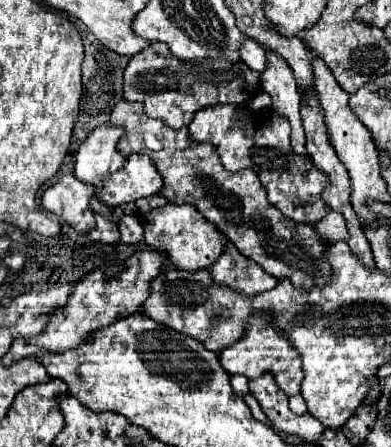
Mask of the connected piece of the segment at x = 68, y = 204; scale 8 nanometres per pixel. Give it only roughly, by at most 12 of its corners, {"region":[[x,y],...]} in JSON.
{"region":[[62,174],[44,190],[42,208],[72,224],[94,228],[92,184]]}

